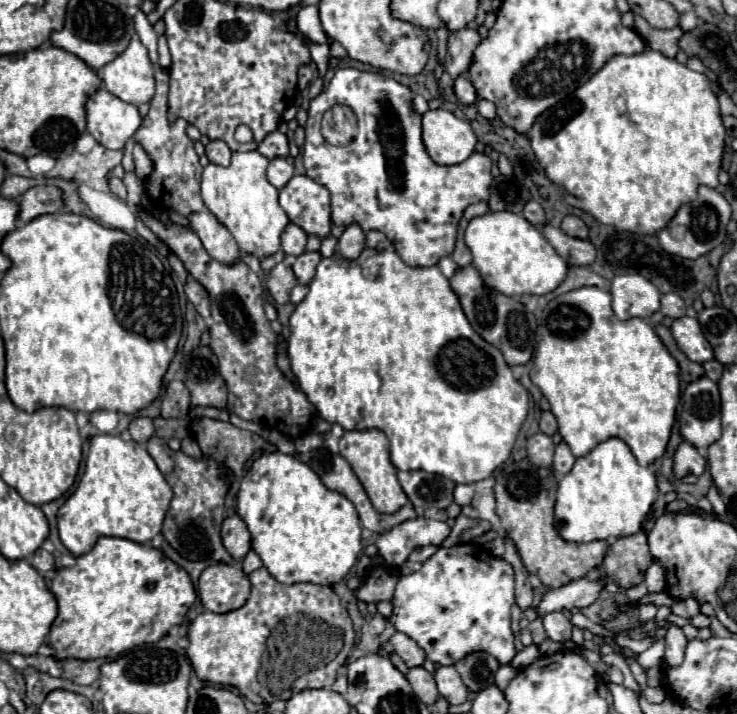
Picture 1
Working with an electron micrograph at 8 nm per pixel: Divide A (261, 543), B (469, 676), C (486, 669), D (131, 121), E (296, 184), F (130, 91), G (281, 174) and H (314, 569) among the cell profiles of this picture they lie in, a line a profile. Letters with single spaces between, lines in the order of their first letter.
A H
B C
D
E
F
G

